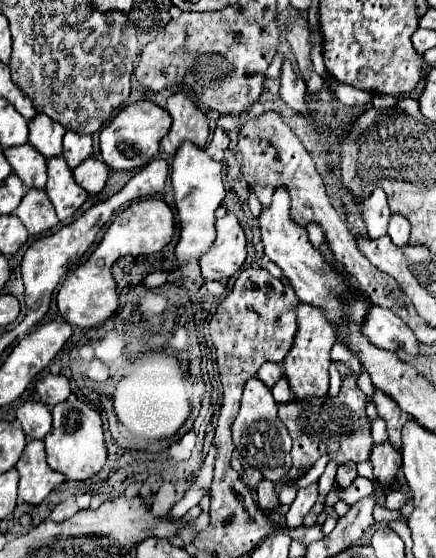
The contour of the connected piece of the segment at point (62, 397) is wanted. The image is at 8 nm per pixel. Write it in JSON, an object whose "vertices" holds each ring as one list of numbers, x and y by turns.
{"vertices":[[44,375,36,381,36,391,40,393,40,401,48,407,54,407,68,399,70,395,70,383,64,375]]}

